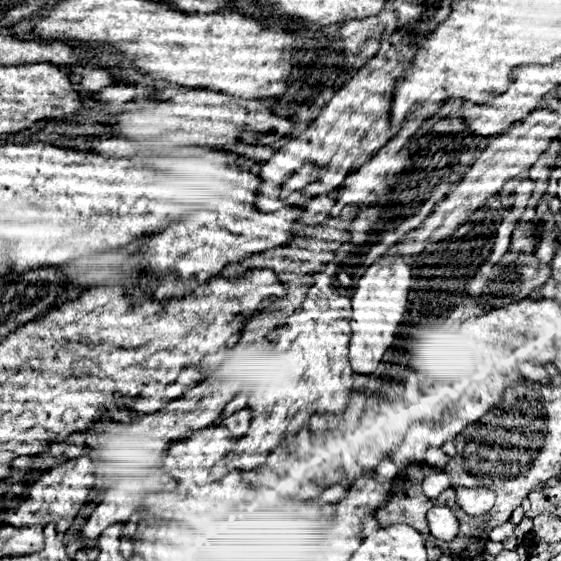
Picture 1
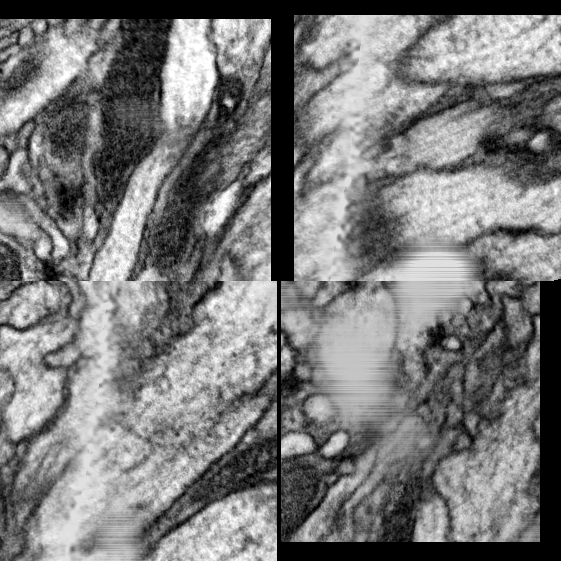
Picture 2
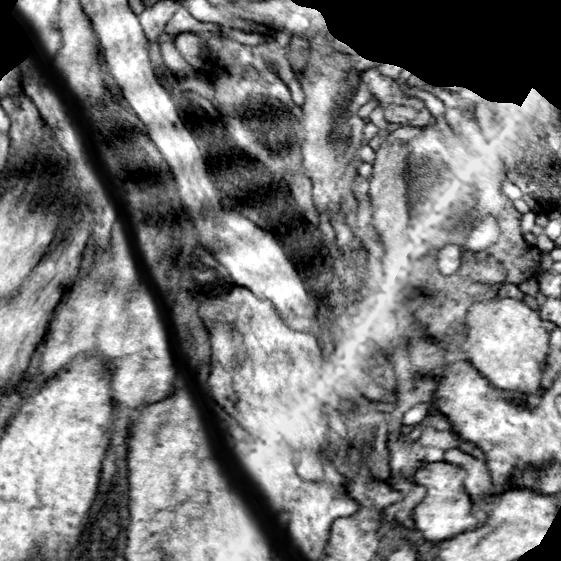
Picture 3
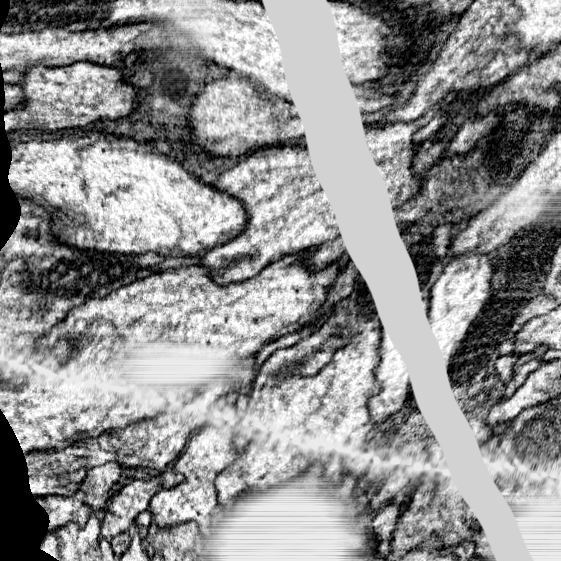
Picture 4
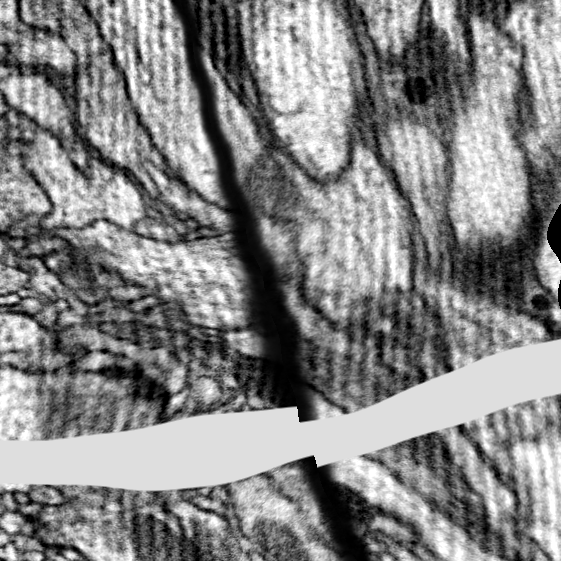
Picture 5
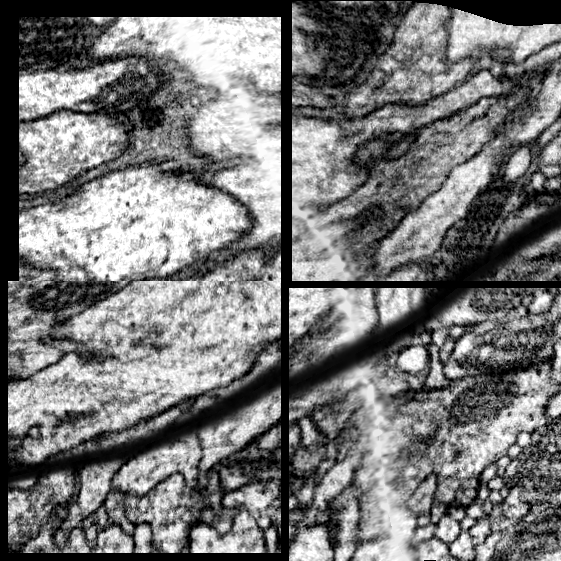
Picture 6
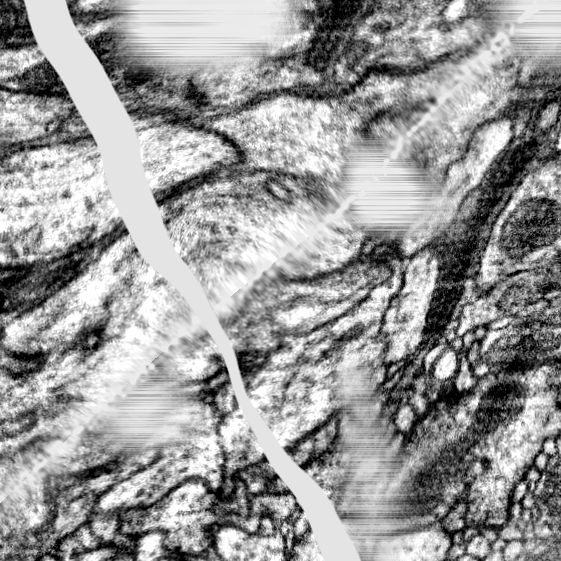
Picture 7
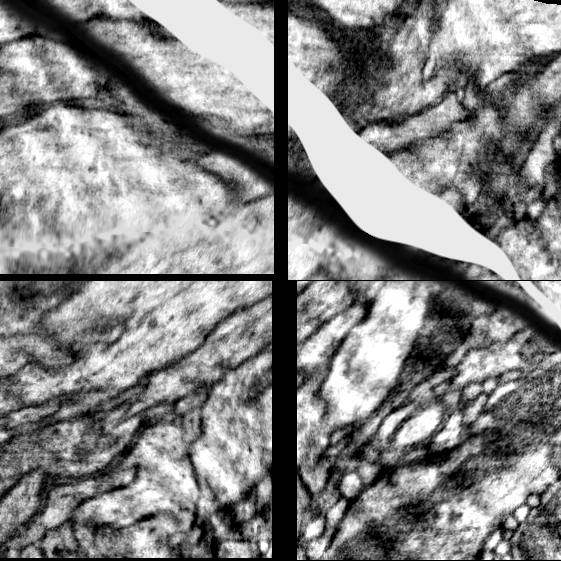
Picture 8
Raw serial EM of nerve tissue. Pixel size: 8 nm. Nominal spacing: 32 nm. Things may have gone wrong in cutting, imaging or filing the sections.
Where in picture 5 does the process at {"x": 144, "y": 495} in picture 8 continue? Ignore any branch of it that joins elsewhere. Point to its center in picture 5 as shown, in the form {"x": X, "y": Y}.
{"x": 74, "y": 202}

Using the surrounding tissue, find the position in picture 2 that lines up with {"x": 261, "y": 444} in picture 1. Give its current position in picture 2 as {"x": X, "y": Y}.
{"x": 513, "y": 414}

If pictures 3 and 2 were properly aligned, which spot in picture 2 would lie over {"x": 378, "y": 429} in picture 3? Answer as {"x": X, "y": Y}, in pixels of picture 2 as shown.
{"x": 477, "y": 358}

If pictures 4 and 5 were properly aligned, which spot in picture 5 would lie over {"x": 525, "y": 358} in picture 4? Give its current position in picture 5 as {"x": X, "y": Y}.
{"x": 228, "y": 500}

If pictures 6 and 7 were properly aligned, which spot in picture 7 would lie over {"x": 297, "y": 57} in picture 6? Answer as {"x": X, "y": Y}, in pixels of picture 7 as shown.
{"x": 290, "y": 36}

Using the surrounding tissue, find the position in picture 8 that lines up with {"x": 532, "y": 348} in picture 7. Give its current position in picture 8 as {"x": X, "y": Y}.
{"x": 548, "y": 402}

